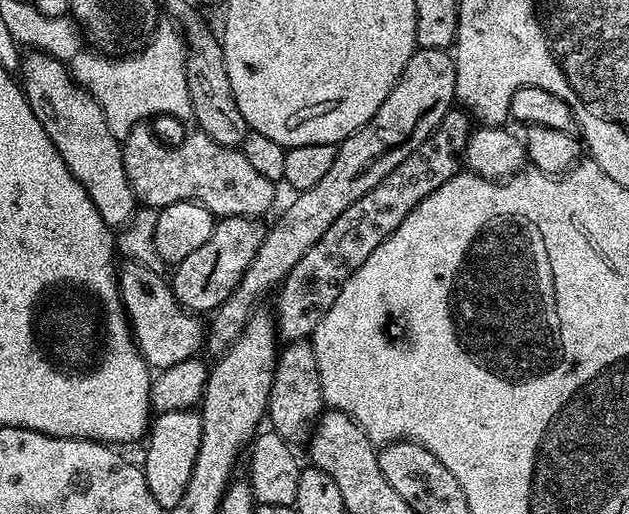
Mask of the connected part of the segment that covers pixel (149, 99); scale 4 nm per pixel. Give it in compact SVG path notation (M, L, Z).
M156 23L154 32L138 49L140 52L136 56L110 60L107 57L110 55L102 51L82 50L69 61L75 83L83 85L94 96L116 138L126 136L134 124L150 121L150 116L191 116L187 46L180 29L174 23L166 23Z

